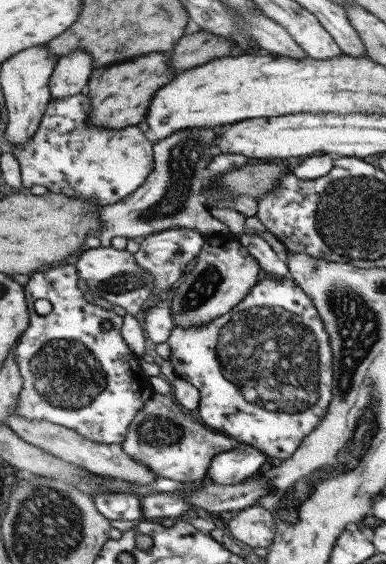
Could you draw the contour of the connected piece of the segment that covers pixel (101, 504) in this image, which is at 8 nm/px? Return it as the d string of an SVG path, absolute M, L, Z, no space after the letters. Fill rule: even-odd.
M97 493L95 508L109 520L141 520L141 499L133 493Z

